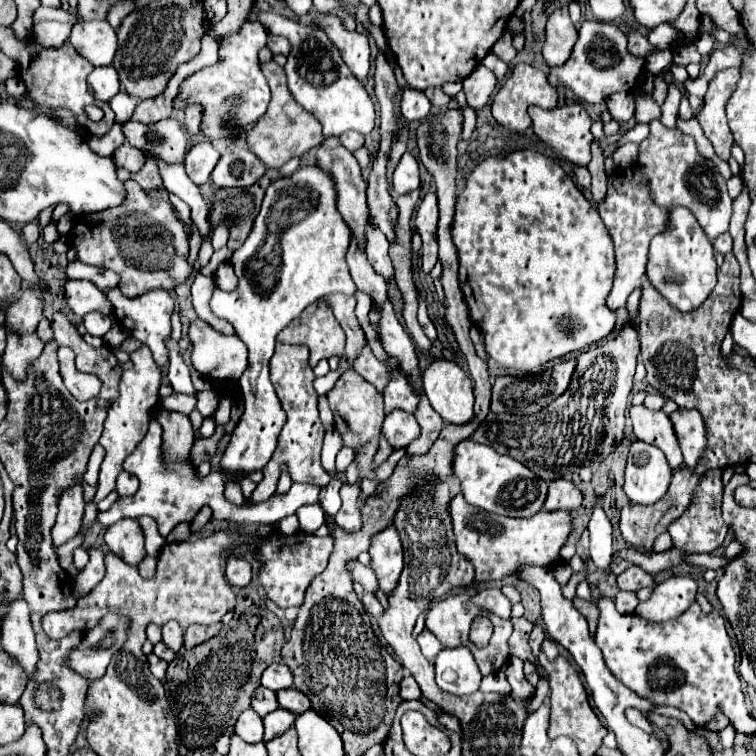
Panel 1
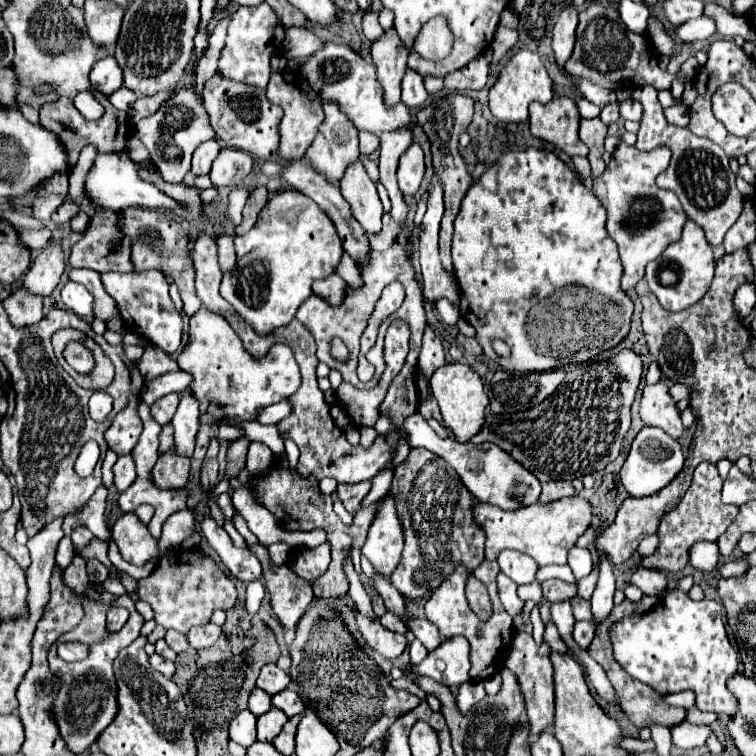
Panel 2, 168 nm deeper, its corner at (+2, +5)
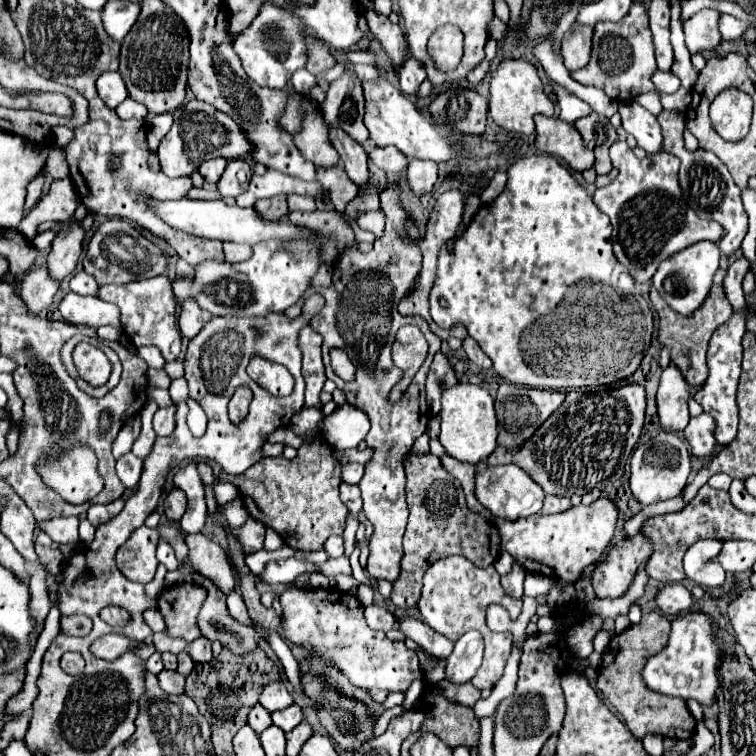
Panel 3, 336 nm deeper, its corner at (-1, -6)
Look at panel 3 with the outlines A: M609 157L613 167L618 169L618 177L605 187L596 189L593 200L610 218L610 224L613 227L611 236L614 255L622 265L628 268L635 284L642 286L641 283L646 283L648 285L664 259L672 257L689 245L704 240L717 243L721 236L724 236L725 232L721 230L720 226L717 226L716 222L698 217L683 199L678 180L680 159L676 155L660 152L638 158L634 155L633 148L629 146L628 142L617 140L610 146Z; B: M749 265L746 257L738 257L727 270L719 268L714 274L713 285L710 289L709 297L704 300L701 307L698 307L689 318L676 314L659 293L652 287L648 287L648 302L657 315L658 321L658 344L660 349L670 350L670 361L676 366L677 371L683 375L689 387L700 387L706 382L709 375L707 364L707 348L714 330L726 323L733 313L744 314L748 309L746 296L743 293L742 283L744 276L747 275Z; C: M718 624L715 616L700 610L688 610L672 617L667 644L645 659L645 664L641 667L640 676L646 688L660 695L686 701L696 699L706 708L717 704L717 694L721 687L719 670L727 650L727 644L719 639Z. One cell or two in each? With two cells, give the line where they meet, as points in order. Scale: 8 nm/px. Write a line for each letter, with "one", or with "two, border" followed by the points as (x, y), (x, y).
A: one
B: two, border (726, 270), (722, 279), (722, 286), (734, 312)
C: one

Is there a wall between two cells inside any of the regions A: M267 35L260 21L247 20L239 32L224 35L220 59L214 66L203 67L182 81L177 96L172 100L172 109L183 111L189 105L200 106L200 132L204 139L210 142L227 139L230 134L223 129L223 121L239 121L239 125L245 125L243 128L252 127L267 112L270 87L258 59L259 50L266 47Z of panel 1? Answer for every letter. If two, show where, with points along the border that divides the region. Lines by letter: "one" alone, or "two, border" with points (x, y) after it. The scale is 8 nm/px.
A: one

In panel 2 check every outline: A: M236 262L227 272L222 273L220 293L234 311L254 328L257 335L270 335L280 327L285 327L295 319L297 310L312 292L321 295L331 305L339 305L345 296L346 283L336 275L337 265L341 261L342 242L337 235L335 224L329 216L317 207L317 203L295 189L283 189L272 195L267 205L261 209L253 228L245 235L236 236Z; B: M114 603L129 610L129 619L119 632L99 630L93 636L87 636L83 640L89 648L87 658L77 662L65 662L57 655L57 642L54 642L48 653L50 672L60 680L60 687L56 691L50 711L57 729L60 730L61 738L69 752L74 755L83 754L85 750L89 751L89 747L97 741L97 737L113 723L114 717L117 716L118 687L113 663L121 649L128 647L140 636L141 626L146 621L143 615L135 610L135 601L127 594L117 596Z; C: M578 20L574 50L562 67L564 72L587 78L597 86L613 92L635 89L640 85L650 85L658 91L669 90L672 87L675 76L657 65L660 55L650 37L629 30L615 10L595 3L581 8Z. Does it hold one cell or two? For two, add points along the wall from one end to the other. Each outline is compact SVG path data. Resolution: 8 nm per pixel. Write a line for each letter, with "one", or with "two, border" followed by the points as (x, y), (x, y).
A: two, border (335, 273), (332, 272), (323, 278), (315, 280), (311, 284), (312, 291)
B: one
C: one

